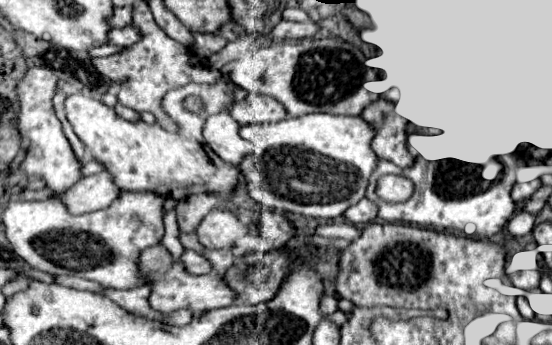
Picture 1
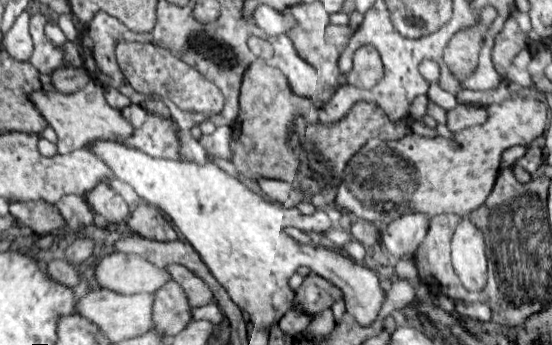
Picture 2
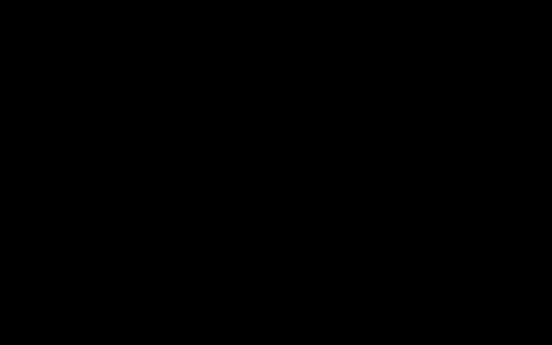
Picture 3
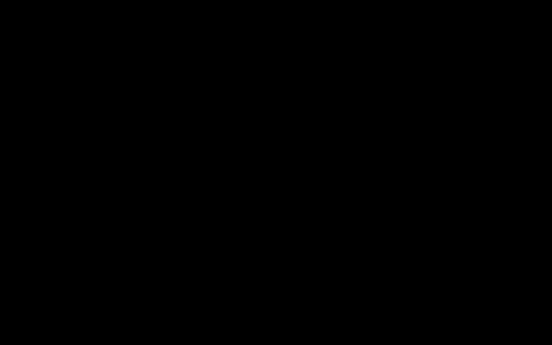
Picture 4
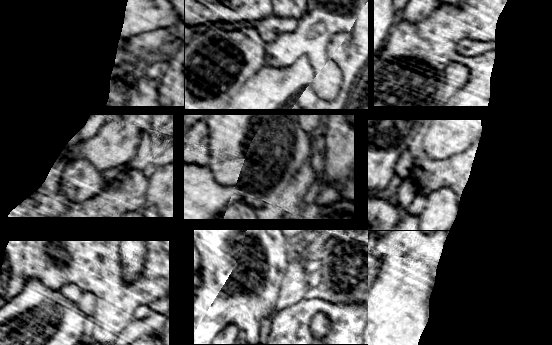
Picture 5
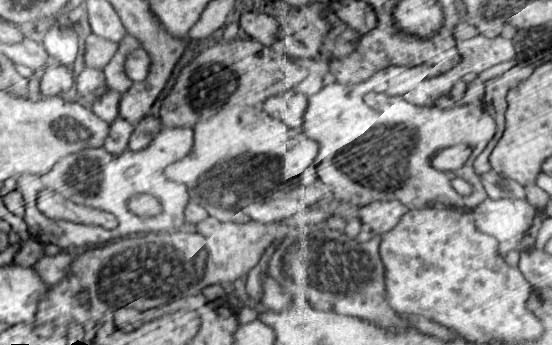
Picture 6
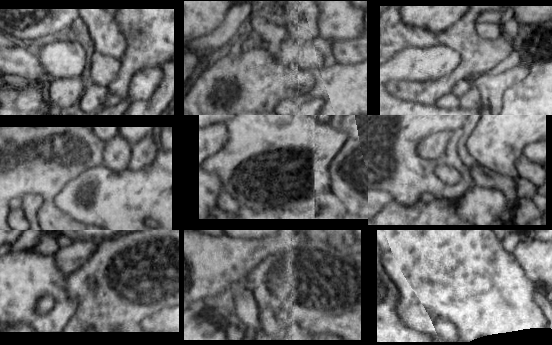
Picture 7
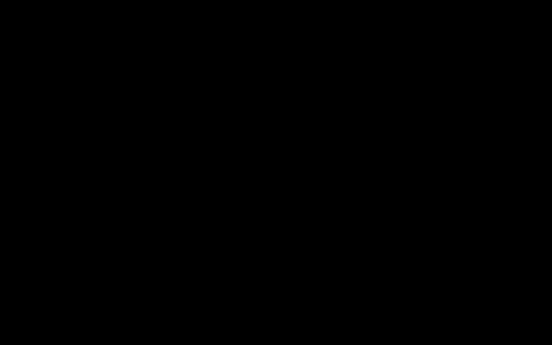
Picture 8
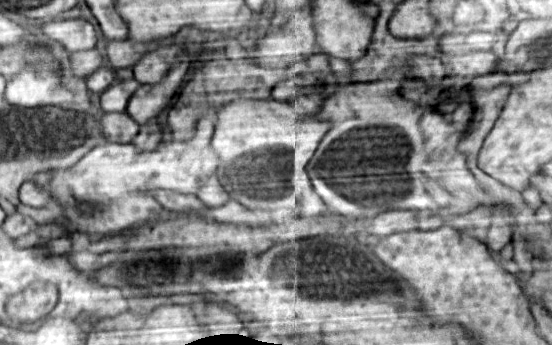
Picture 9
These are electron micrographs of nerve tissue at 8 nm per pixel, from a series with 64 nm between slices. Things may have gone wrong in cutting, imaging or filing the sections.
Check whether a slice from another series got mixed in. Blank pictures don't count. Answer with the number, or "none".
2

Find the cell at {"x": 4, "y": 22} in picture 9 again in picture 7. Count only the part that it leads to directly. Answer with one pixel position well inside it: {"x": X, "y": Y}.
{"x": 20, "y": 62}

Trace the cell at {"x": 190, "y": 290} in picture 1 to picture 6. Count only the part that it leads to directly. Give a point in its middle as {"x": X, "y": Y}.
{"x": 436, "y": 266}

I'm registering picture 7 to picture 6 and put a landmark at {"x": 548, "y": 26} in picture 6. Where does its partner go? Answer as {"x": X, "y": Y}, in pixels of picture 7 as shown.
{"x": 546, "y": 26}

